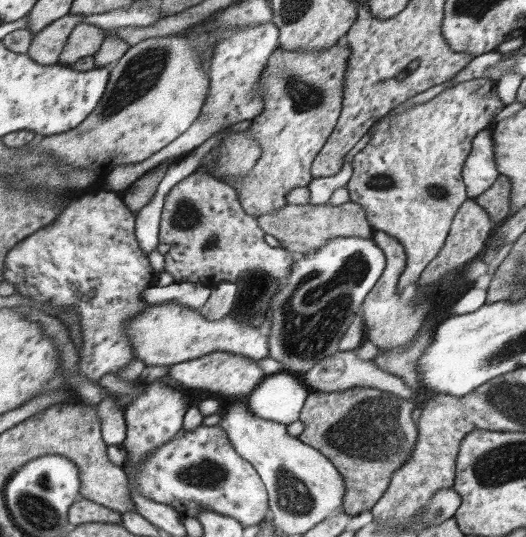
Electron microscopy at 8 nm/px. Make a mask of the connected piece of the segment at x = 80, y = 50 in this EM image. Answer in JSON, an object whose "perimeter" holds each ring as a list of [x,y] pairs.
{"perimeter":[[[86,23],[77,24],[71,30],[71,34],[63,46],[58,64],[72,66],[77,60],[81,60],[85,56],[94,56],[95,52],[101,48],[105,37],[103,29],[98,26]]]}

